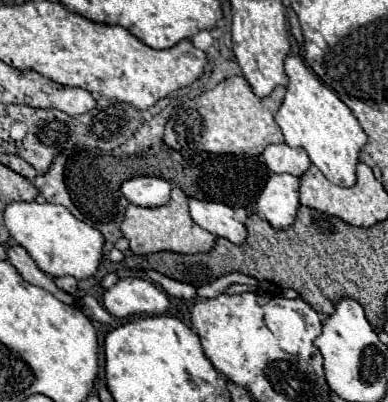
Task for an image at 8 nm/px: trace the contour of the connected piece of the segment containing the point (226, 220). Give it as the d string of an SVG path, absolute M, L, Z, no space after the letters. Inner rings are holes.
M189 199L189 211L191 211L191 219L203 227L205 231L225 237L235 245L241 245L247 237L245 225L239 223L233 217L233 209L223 205L223 203L215 203L215 201L197 201L197 199Z

